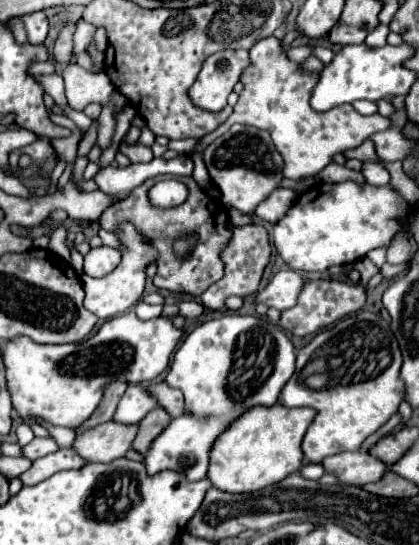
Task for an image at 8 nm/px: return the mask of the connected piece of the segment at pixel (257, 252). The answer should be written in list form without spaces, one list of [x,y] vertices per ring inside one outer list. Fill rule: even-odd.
[[[248,225],[248,227],[234,229],[232,239],[228,241],[228,245],[220,253],[220,259],[224,263],[224,277],[220,281],[216,281],[214,285],[210,285],[200,295],[204,307],[208,307],[212,311],[224,311],[226,309],[224,301],[228,297],[232,297],[232,295],[246,297],[246,295],[256,293],[258,291],[258,283],[260,283],[262,273],[264,273],[264,267],[270,261],[270,253],[272,253],[272,249],[270,249],[270,243],[268,243],[268,231],[264,227]]]

